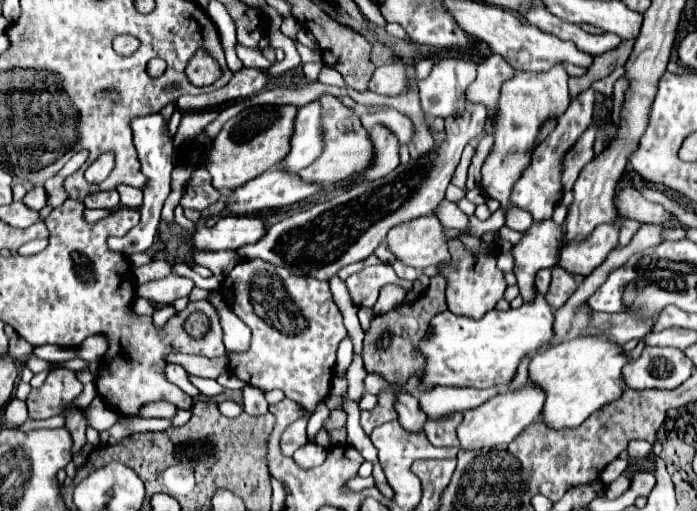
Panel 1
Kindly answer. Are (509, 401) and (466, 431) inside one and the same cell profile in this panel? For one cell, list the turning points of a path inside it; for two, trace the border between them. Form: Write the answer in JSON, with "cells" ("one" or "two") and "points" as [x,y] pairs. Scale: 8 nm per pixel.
{"cells":"one","points":[[494,420]]}

